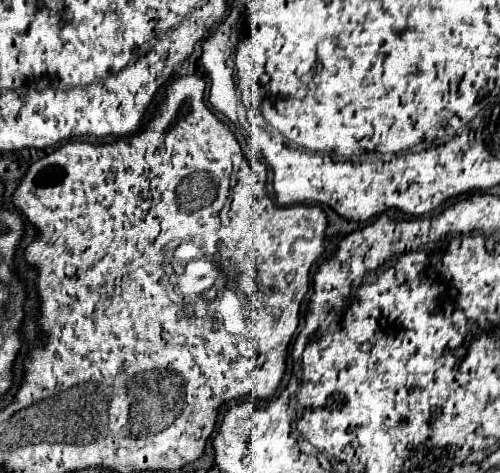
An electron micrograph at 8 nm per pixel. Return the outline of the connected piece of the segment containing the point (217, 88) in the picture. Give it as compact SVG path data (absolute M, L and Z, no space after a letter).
M220 23L218 29L202 45L202 63L206 75L210 77L210 103L216 111L224 113L232 123L238 123L236 117L236 85L232 81L232 61L230 61L230 33L228 23Z

